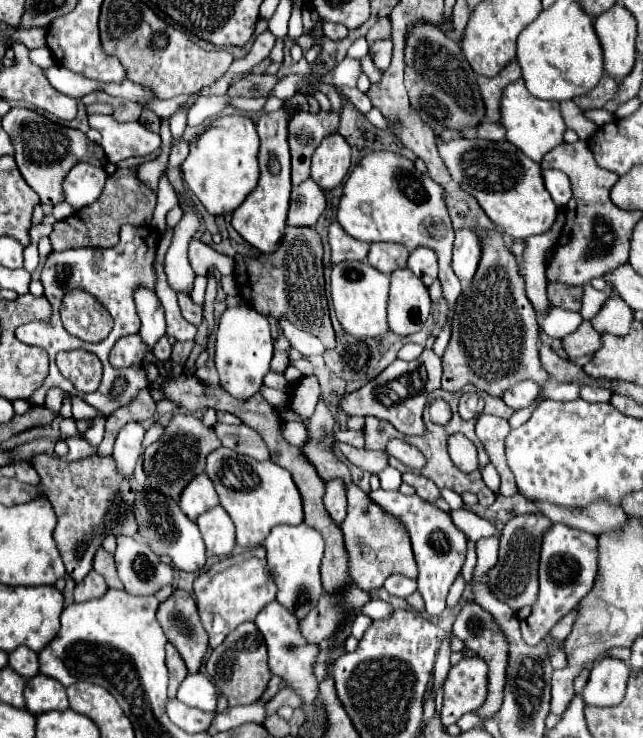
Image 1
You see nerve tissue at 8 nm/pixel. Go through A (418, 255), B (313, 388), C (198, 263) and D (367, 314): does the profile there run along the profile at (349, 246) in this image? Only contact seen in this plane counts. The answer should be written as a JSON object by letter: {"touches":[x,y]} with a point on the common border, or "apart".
{"A":"apart","B":"apart","C":"apart","D":{"touches":[349,260]}}

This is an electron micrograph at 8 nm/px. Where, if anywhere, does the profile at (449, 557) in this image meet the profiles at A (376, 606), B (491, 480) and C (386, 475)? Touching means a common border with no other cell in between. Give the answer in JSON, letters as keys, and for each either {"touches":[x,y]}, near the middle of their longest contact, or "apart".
{"A":"apart","B":"apart","C":{"touches":[389,490]}}

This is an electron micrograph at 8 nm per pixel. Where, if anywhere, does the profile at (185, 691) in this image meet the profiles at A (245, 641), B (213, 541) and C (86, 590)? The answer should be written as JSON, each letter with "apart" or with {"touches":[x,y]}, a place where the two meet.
{"A":{"touches":[211,681]},"B":"apart","C":"apart"}

